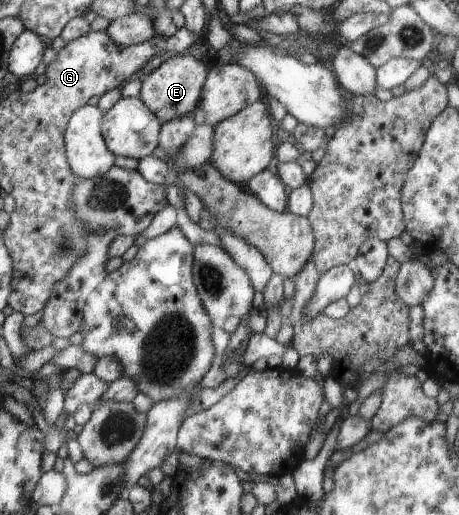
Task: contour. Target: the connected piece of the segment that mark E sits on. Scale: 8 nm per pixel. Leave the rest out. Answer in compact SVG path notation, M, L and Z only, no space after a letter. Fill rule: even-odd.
M178 53L149 73L141 83L140 99L153 111L161 124L190 114L200 101L201 91L208 73L206 64L189 53Z

